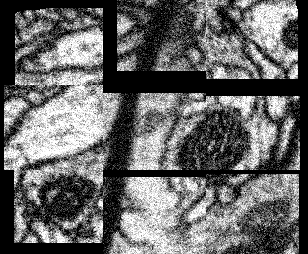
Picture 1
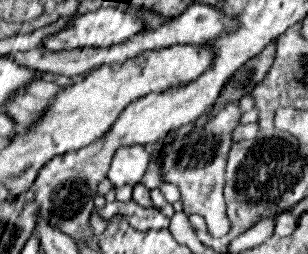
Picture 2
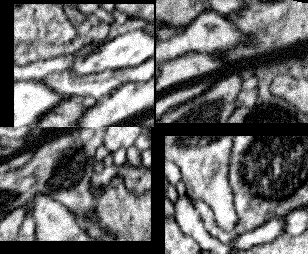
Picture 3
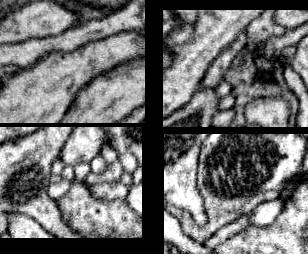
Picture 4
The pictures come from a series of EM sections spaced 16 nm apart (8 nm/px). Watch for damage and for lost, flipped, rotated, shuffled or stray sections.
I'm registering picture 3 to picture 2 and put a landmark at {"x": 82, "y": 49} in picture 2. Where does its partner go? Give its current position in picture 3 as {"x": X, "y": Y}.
{"x": 109, "y": 70}

